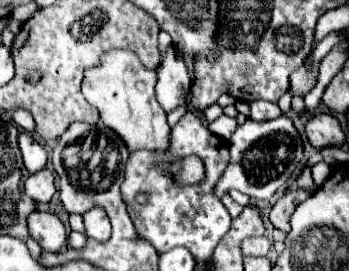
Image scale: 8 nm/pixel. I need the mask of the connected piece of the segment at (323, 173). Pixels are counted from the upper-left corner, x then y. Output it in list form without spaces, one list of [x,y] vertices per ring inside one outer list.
[[[320,161],[312,166],[311,172],[315,184],[320,187],[331,175],[331,168],[324,161]]]

